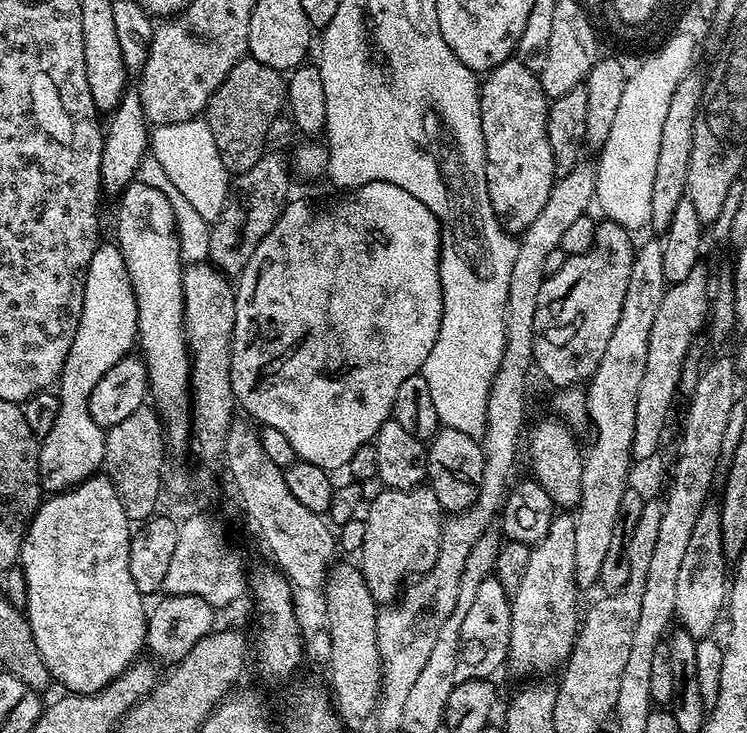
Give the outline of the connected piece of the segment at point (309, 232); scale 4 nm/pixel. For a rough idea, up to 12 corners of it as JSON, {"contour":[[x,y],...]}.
{"contour":[[289,203],[234,284],[232,395],[343,469],[423,369],[440,224]]}

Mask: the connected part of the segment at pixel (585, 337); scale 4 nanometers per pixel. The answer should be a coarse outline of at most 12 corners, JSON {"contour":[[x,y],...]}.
{"contour":[[618,222],[545,275],[532,358],[553,389],[592,379],[634,255]]}

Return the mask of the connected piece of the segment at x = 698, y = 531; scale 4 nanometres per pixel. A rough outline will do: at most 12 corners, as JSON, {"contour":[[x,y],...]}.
{"contour":[[715,503],[704,505],[678,569],[675,619],[711,637],[730,591]]}

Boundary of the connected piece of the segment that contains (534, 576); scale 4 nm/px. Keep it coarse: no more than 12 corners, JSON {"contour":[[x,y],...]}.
{"contour":[[572,514],[553,515],[511,597],[507,667],[555,673],[576,641]]}

